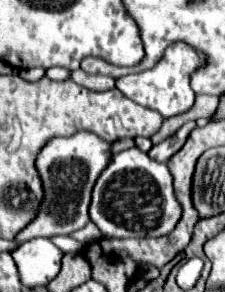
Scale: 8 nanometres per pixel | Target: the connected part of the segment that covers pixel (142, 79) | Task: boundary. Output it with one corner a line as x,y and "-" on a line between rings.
174,43
166,49
162,61
142,73
136,75
126,75
116,79
116,87
130,97
132,101
136,101
142,107
148,107
152,111
158,111
162,117
172,117
178,113
184,113
192,107
194,103
194,91
190,89
190,75
204,63
204,57
194,51
192,47
188,47
186,43

